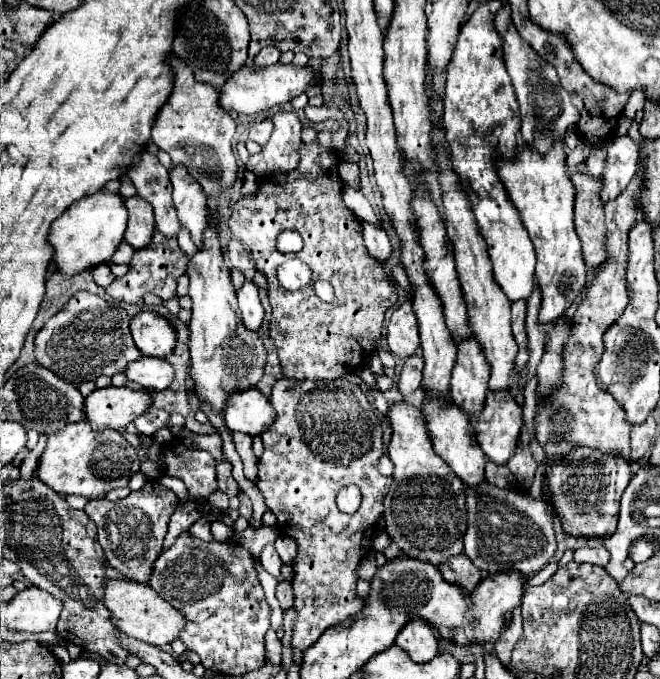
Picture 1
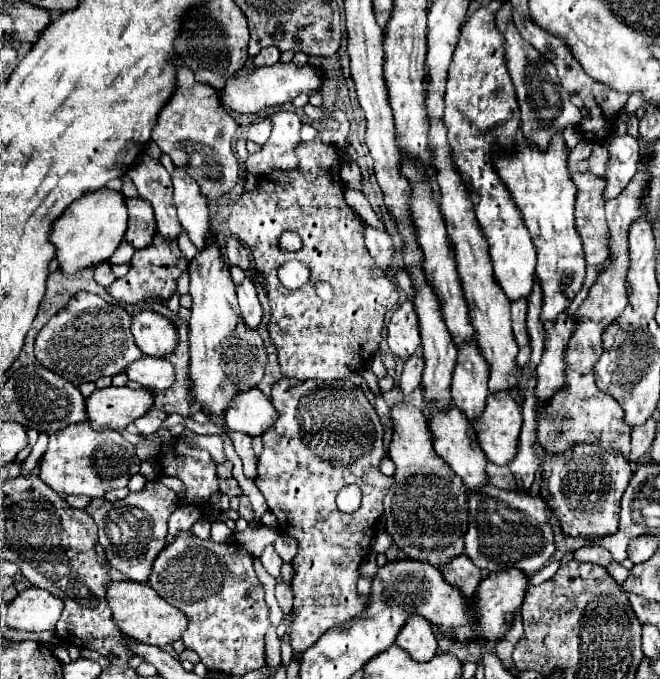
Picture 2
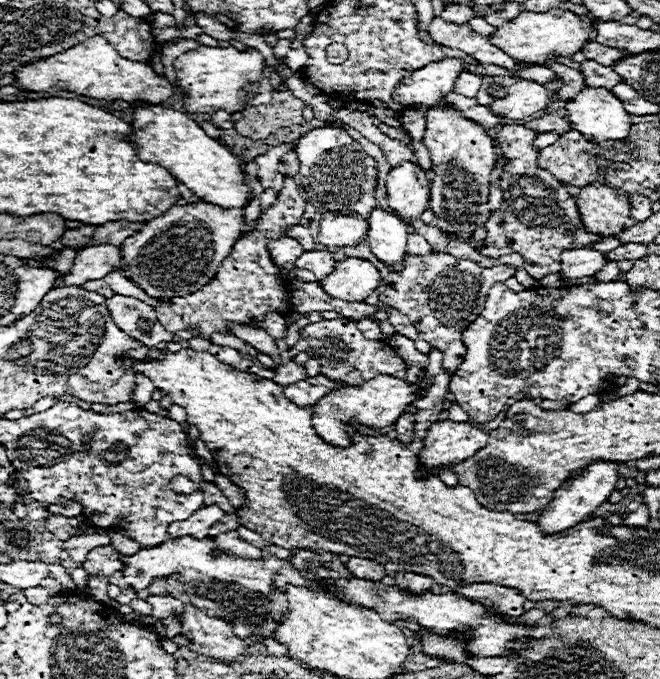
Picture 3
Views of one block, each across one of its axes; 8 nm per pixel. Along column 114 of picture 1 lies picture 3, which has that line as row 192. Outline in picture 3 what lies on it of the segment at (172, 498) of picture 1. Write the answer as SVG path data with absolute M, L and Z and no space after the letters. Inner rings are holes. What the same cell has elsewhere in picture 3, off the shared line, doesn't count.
M506 124L498 130L496 136L502 154L506 156L506 166L498 182L504 202L500 212L486 222L488 244L482 250L482 256L498 258L518 252L524 262L528 262L524 264L524 270L532 278L540 280L548 274L560 272L560 254L564 250L574 250L576 246L590 246L594 242L606 240L602 234L586 232L574 196L548 170L538 166L538 150L532 144L536 140L534 130L518 124Z

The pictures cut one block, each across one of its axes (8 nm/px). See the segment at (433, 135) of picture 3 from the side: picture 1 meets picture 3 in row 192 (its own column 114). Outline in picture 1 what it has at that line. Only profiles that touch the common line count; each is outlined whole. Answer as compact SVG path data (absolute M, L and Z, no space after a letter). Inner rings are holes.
M86 420L68 424L48 438L48 446L38 458L38 480L50 486L60 496L78 494L86 498L102 498L114 488L128 486L130 476L140 470L136 450L120 432L94 432Z

